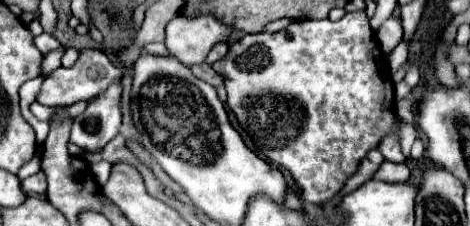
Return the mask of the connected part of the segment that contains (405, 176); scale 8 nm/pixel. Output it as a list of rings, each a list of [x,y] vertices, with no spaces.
[[[384,161],[376,171],[374,179],[382,179],[386,183],[406,183],[410,179],[410,169],[406,167],[406,163]]]

